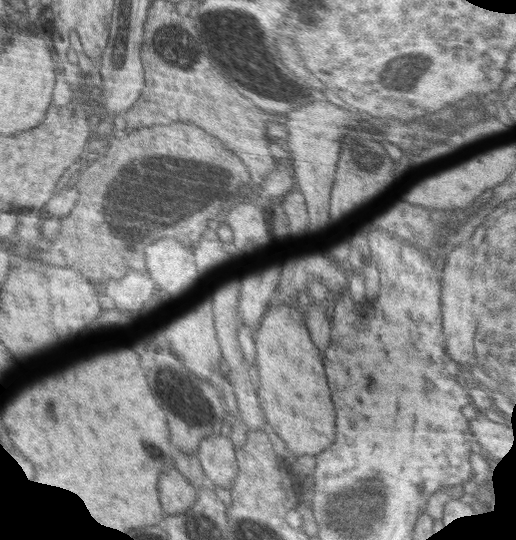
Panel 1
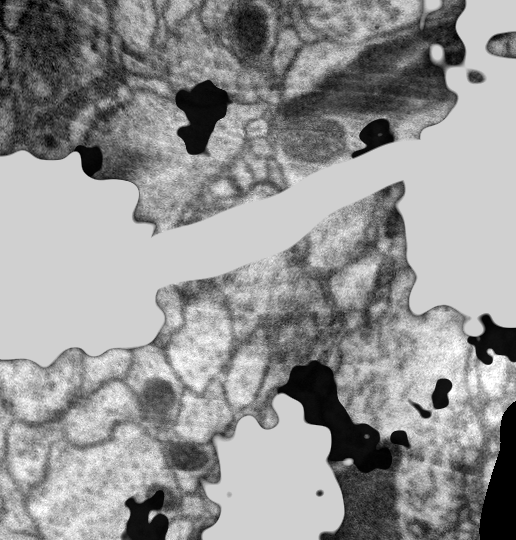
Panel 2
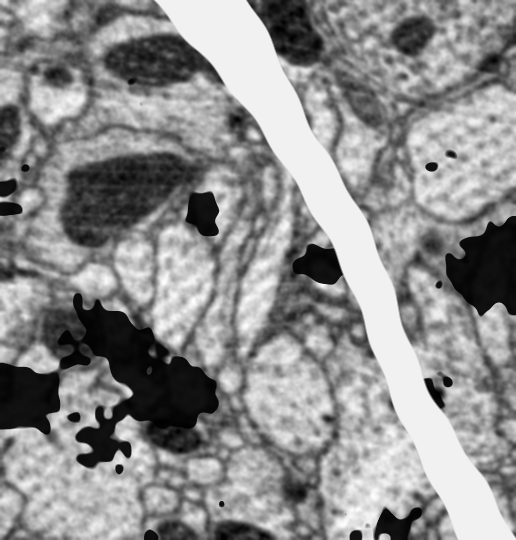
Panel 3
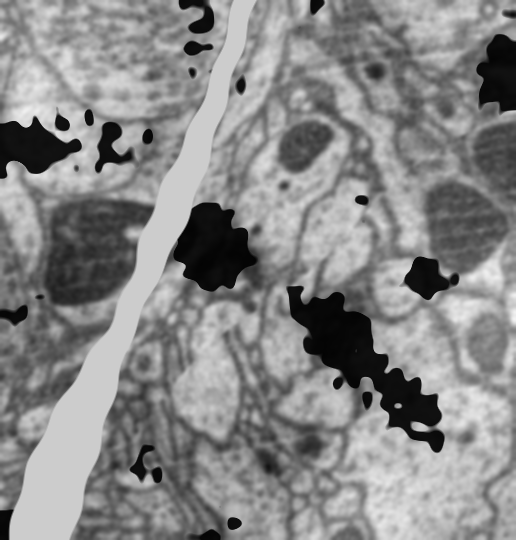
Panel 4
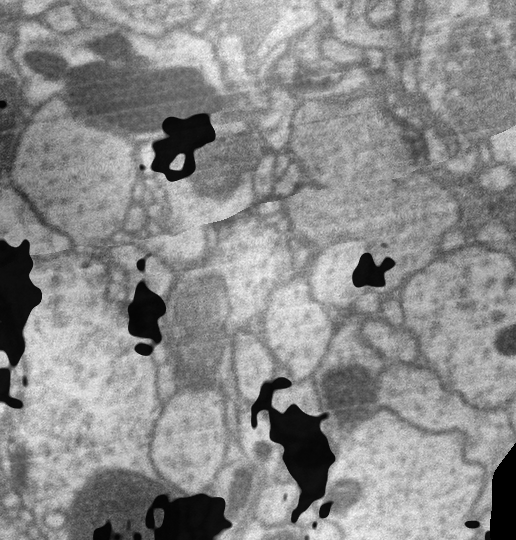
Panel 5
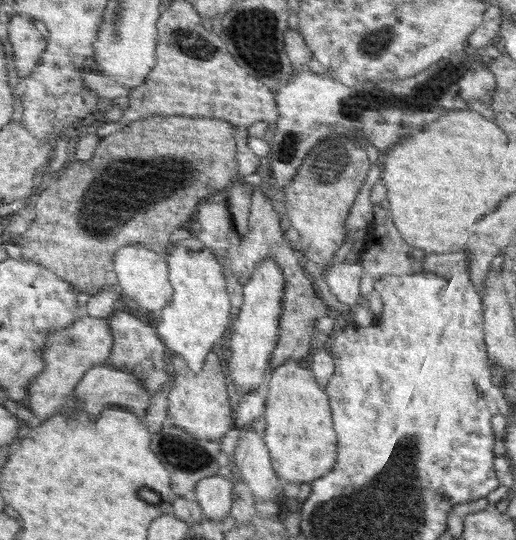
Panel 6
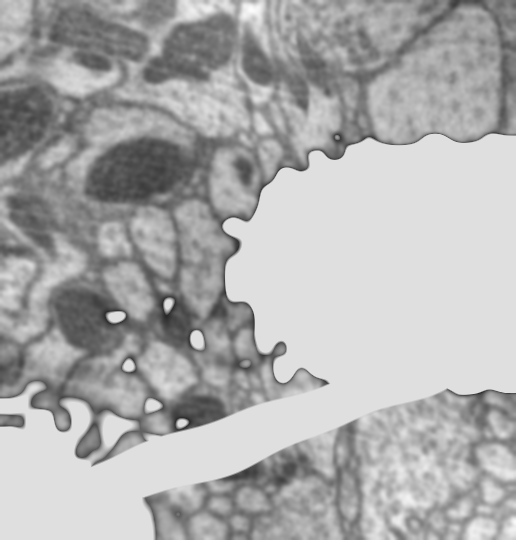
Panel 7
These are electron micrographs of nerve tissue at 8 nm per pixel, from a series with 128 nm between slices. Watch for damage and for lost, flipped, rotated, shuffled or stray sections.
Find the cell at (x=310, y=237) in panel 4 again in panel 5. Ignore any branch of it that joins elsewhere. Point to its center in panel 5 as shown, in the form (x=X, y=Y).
(x=296, y=332)

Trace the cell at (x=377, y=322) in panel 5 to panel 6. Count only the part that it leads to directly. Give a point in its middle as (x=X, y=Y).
(x=73, y=352)

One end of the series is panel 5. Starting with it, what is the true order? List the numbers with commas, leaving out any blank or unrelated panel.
5, 2, 6, 1, 3, 7, 4

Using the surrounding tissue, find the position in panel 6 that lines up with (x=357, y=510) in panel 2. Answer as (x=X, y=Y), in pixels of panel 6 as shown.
(x=391, y=490)

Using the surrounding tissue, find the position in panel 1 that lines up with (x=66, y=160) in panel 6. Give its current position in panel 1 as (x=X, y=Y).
(x=93, y=160)

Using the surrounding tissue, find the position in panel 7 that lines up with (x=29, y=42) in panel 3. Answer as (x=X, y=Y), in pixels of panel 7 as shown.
(x=82, y=18)

